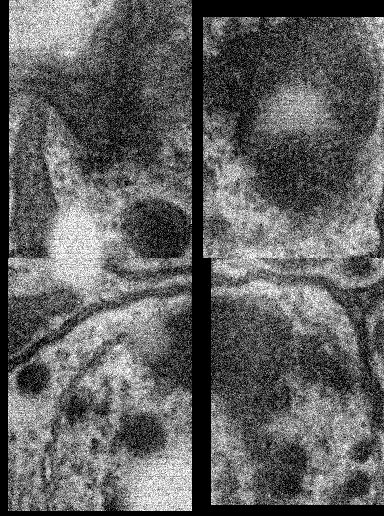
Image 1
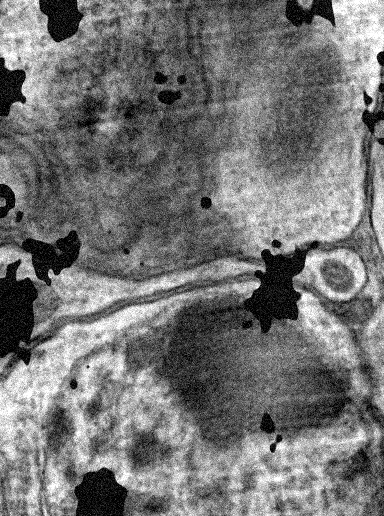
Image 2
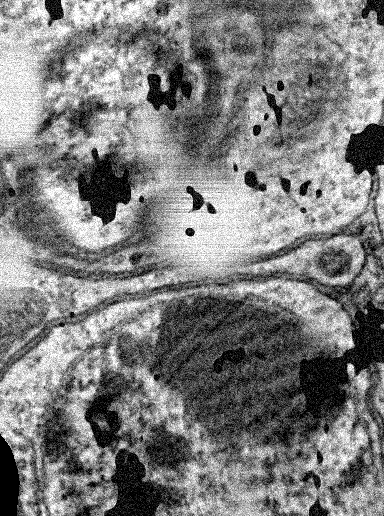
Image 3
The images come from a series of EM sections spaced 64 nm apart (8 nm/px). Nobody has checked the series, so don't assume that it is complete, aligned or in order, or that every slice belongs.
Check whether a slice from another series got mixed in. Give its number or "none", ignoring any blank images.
none

